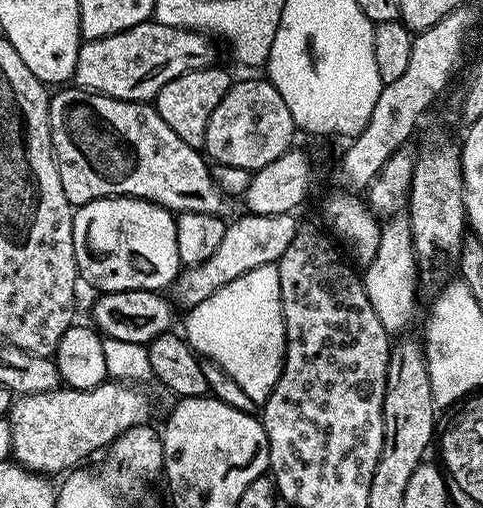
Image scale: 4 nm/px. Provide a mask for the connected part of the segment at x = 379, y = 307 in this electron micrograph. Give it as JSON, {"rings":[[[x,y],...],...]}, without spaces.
{"rings":[[[394,216],[381,227],[379,252],[365,271],[366,290],[370,293],[372,304],[380,316],[380,324],[391,332],[402,330],[414,314],[414,286],[416,287],[416,259],[410,235],[410,219]]]}

